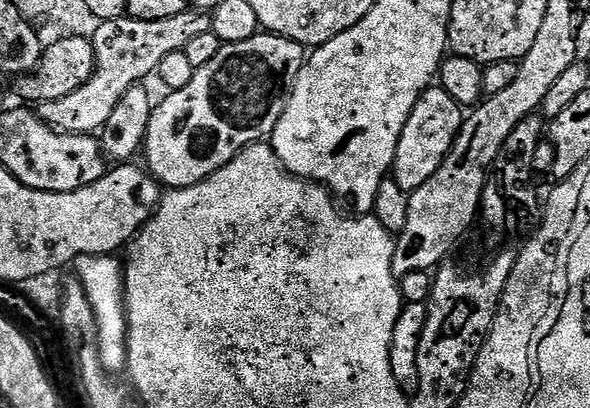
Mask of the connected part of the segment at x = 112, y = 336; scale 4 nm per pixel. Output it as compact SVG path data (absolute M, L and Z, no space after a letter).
M81 254L74 263L75 277L80 279L82 288L94 308L96 337L94 345L100 352L105 370L123 371L128 361L128 316L124 297L124 271L119 257L103 254Z

